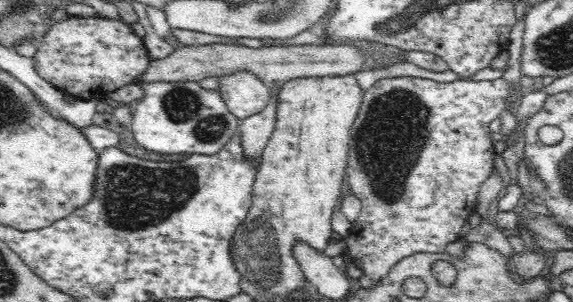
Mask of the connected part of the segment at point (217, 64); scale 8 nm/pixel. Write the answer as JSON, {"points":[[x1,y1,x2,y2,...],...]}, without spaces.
{"points":[[337,43,333,45,316,46,303,44,303,46,262,46,249,48,231,44,211,44,204,46,188,46,175,44,175,52,167,58,150,60,147,56,146,70,133,78,133,84,142,82,187,82,227,75,236,69,245,69,254,73,264,83,289,78,325,77,325,76,351,76,359,73,364,64,363,53,356,43]]}

